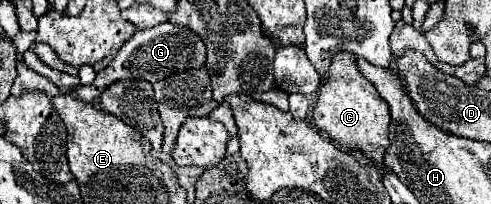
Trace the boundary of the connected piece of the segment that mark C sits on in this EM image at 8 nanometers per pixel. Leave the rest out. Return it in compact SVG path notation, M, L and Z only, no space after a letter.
M341 51L333 57L329 71L325 73L325 85L321 87L317 101L311 111L311 123L319 131L327 133L333 143L343 151L357 149L375 163L383 161L385 149L389 147L389 105L377 93L373 83L359 73L357 63L349 53Z

